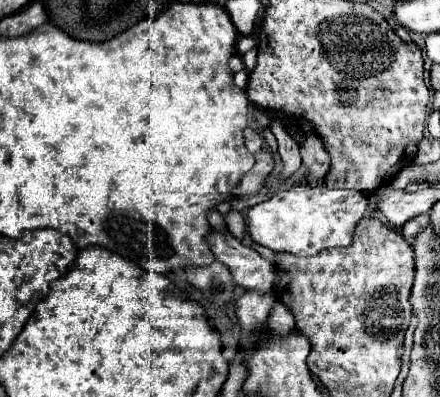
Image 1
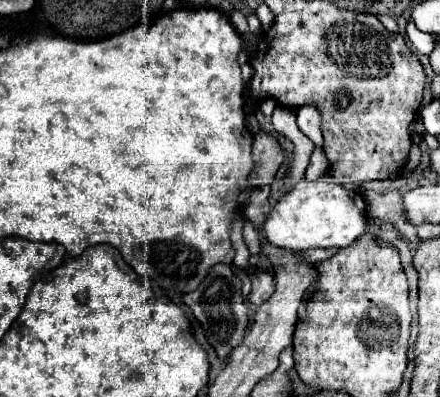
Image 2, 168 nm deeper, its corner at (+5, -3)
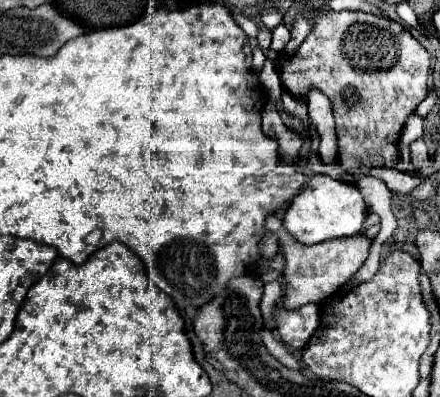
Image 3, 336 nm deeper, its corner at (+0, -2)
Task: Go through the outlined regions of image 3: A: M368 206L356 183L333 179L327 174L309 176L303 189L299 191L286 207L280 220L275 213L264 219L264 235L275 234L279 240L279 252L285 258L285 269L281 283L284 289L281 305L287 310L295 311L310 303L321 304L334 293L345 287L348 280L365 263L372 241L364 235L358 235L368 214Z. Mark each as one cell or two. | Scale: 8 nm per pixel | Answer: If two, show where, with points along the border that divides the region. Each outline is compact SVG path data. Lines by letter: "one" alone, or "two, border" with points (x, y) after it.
A: two, border (282, 220), (282, 227), (296, 241), (303, 244), (318, 243), (335, 237), (357, 235)

